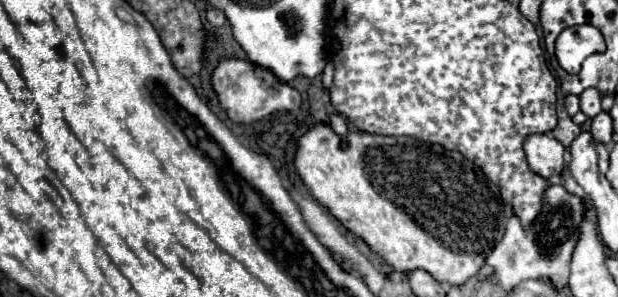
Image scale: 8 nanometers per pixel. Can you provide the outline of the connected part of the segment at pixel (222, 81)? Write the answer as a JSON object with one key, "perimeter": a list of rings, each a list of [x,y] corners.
{"perimeter":[[[222,60],[212,72],[212,86],[218,92],[220,104],[226,110],[228,118],[234,122],[250,124],[254,120],[266,118],[272,112],[292,110],[300,106],[300,94],[294,88],[282,84],[272,72],[246,60]]]}

